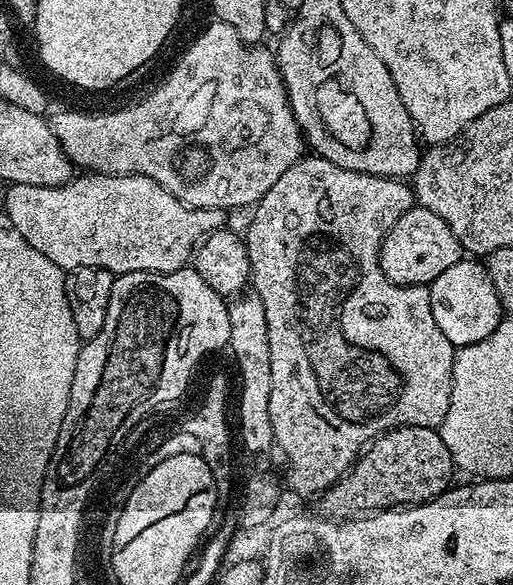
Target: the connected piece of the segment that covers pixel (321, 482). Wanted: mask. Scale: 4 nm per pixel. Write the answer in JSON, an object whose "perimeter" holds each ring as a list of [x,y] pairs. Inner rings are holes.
{"perimeter":[[[303,155],[283,175],[279,175],[275,187],[267,191],[256,205],[252,206],[253,218],[249,230],[244,230],[245,246],[249,256],[249,275],[252,292],[263,299],[263,312],[267,315],[267,343],[271,343],[271,427],[276,448],[281,448],[289,466],[285,469],[284,480],[301,497],[324,494],[326,489],[352,469],[369,442],[380,437],[388,429],[398,429],[404,425],[437,429],[447,415],[451,403],[453,386],[453,355],[455,347],[439,331],[435,315],[431,315],[429,290],[423,285],[396,285],[383,275],[381,270],[381,244],[387,231],[407,212],[414,208],[415,198],[412,188],[404,180],[395,177],[376,177],[343,167],[335,167],[327,159],[316,155]]]}

